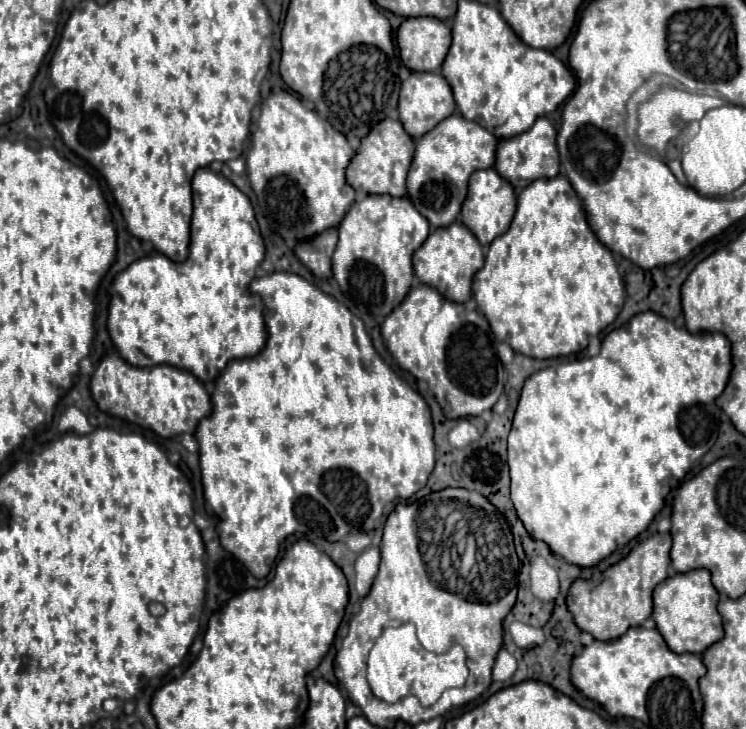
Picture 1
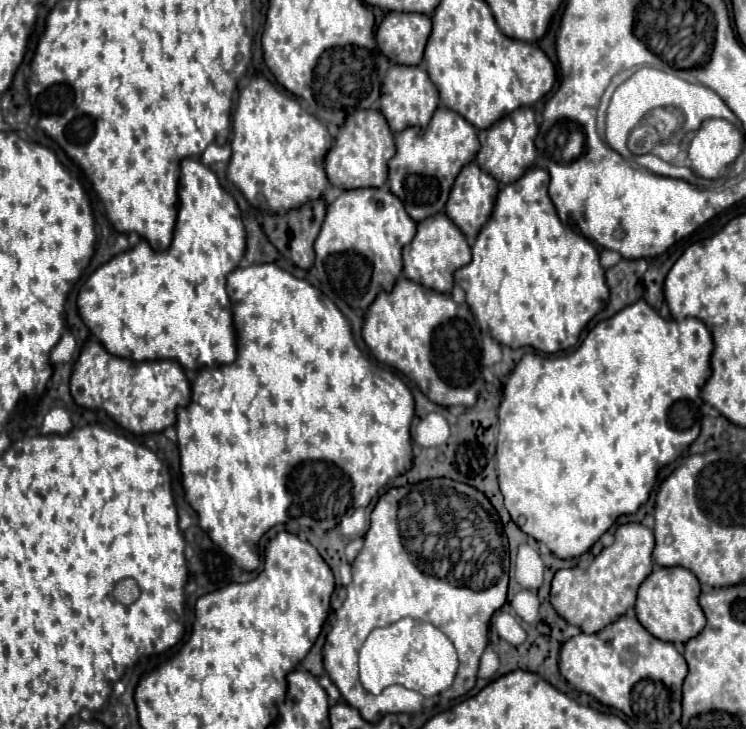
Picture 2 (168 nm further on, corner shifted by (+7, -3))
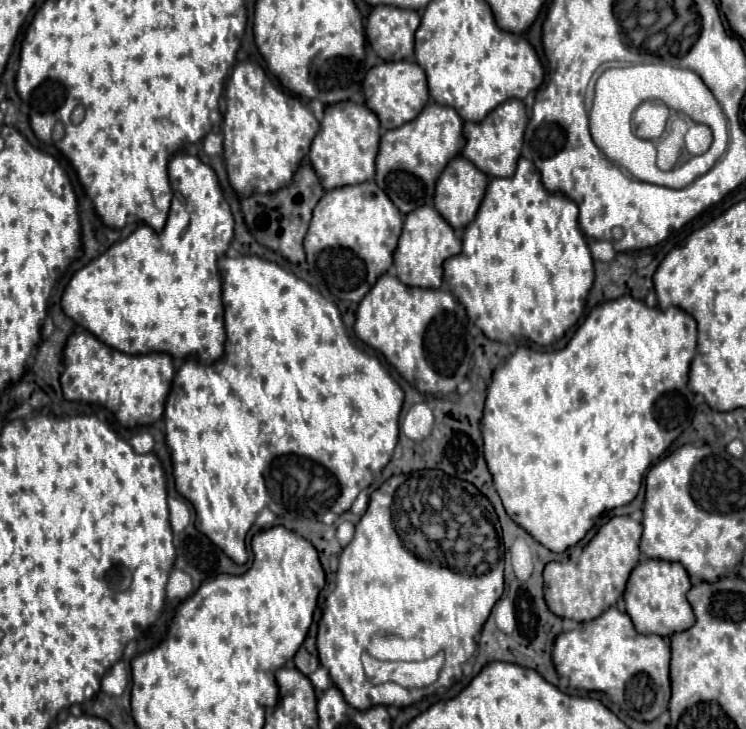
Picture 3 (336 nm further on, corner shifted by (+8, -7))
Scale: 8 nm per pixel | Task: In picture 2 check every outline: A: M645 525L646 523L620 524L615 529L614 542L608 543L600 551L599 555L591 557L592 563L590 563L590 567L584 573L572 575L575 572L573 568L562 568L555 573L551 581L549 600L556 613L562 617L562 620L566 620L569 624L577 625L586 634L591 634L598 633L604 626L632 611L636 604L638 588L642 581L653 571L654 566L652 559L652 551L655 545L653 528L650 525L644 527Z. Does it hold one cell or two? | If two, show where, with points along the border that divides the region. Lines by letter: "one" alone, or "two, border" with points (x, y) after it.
A: one

